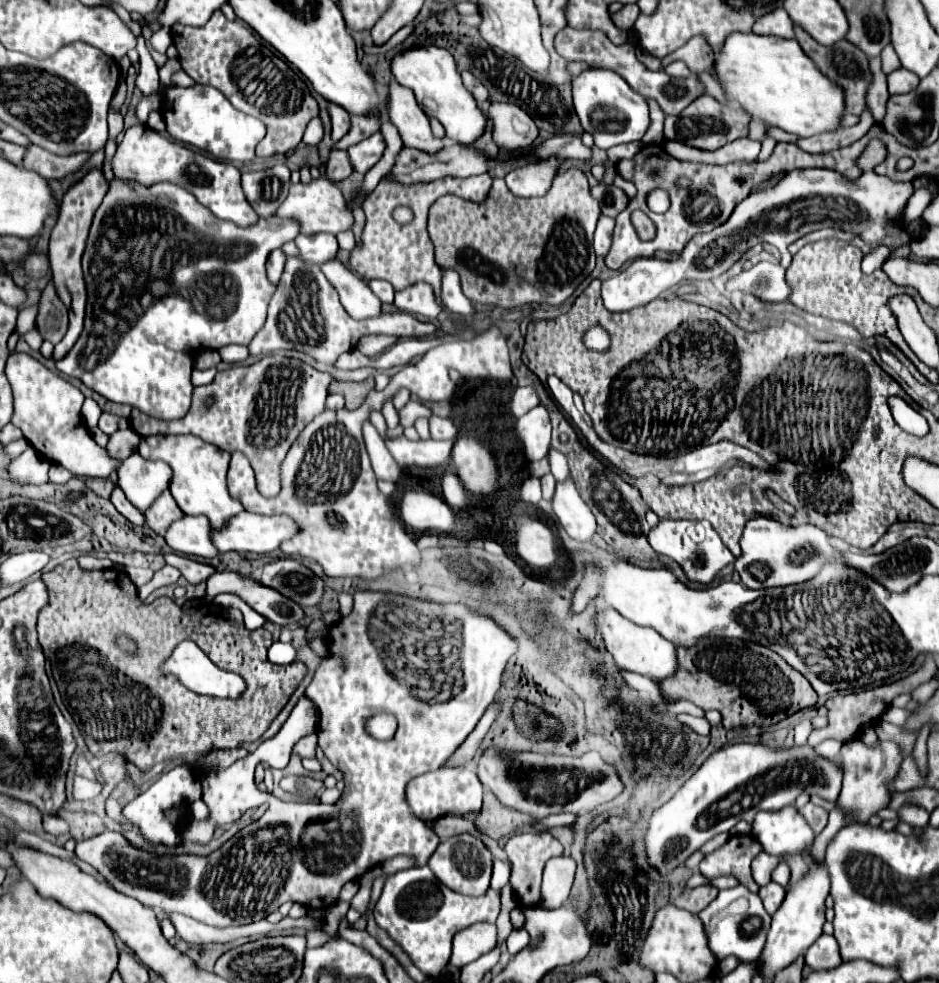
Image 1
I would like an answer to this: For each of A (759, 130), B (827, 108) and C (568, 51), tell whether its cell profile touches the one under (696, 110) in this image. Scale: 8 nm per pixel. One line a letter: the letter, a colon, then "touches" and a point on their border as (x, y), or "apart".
A: touches (748, 128)
B: touches (740, 108)
C: touches (687, 106)

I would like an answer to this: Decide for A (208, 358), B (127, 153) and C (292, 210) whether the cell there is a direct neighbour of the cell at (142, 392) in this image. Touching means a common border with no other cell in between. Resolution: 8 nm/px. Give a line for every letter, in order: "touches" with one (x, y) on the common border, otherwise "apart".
A: touches (200, 351)
B: touches (194, 198)
C: touches (291, 219)

